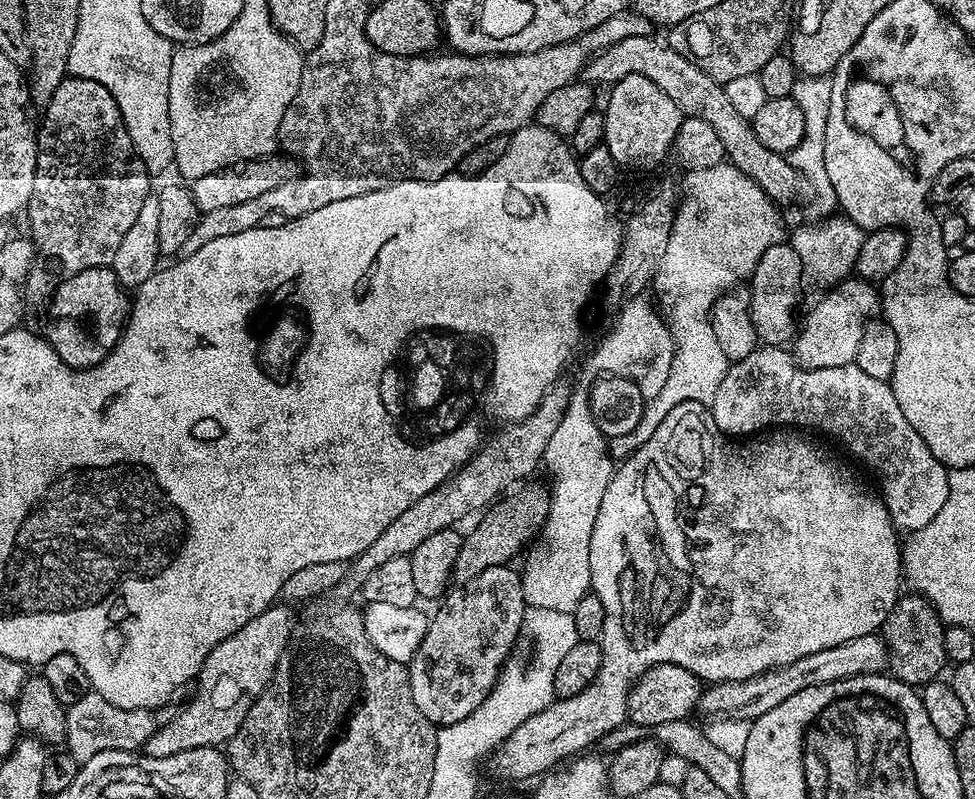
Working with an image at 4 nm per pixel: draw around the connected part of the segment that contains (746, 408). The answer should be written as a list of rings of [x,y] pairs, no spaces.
[[[758,346],[748,357],[729,363],[726,378],[722,378],[722,386],[718,386],[718,394],[714,394],[710,407],[720,431],[733,438],[748,438],[773,426],[792,426],[788,424],[797,424],[800,430],[813,428],[816,432],[833,436],[874,475],[881,476],[878,495],[897,533],[921,532],[930,526],[934,514],[938,514],[938,510],[942,510],[946,504],[949,469],[938,462],[934,454],[930,454],[930,446],[926,446],[926,442],[918,438],[918,430],[906,422],[906,414],[902,414],[902,409],[898,407],[898,398],[894,398],[891,383],[870,378],[870,374],[865,374],[856,363],[829,368],[804,368],[796,363],[795,355],[787,347]]]

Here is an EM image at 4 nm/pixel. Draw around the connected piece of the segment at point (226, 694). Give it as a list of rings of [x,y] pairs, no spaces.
[[[273,606],[258,614],[258,618],[246,622],[242,630],[230,634],[230,638],[218,642],[218,646],[210,650],[195,681],[196,697],[187,701],[173,720],[157,727],[144,744],[143,755],[166,758],[182,750],[224,746],[238,734],[242,718],[246,718],[253,702],[268,689],[284,649],[294,635],[292,612],[280,607]]]

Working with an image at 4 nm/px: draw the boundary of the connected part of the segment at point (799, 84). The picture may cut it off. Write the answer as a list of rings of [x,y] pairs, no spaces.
[[[800,76],[794,82],[792,99],[798,102],[798,110],[802,110],[806,130],[802,134],[802,142],[793,148],[790,161],[793,168],[802,177],[803,183],[812,187],[812,208],[820,218],[827,218],[837,211],[836,193],[830,186],[830,178],[826,174],[826,118],[830,118],[830,94],[832,81],[828,76]]]

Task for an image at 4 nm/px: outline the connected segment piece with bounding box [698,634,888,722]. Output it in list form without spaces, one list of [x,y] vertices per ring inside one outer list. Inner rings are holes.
[[[880,634],[850,638],[850,642],[838,642],[838,646],[830,646],[827,650],[818,650],[818,654],[806,654],[806,658],[798,658],[798,662],[783,664],[751,676],[745,680],[722,680],[712,682],[701,691],[699,711],[705,712],[708,718],[725,720],[757,720],[762,714],[774,710],[774,706],[782,706],[786,698],[798,694],[798,690],[810,690],[810,686],[826,686],[826,682],[838,682],[842,678],[855,676],[879,676],[888,667],[888,647]]]

